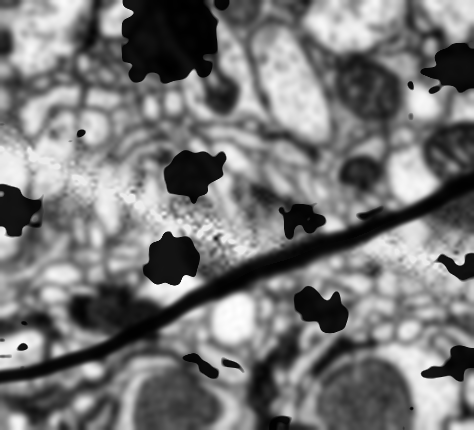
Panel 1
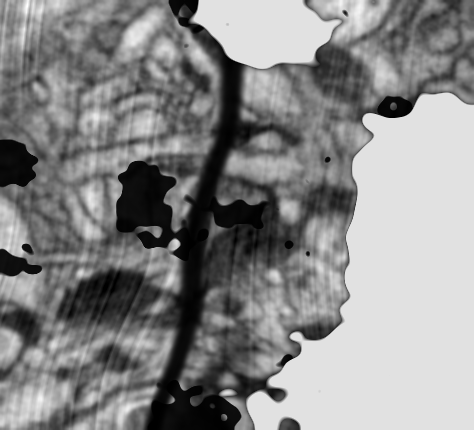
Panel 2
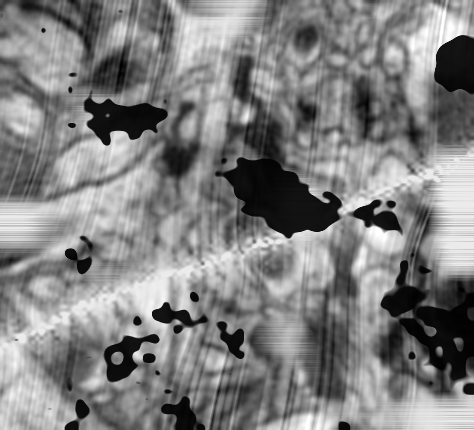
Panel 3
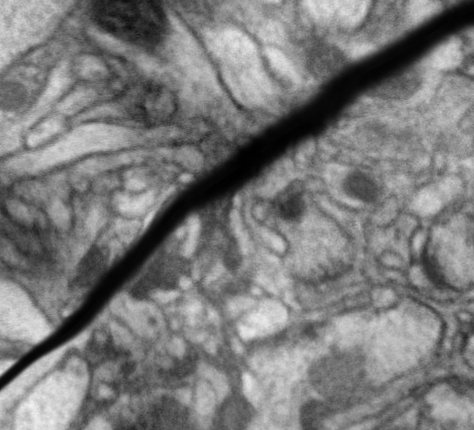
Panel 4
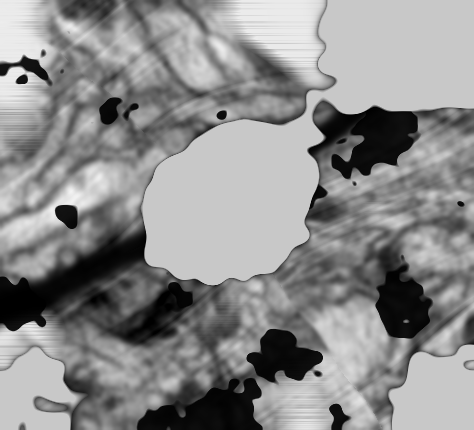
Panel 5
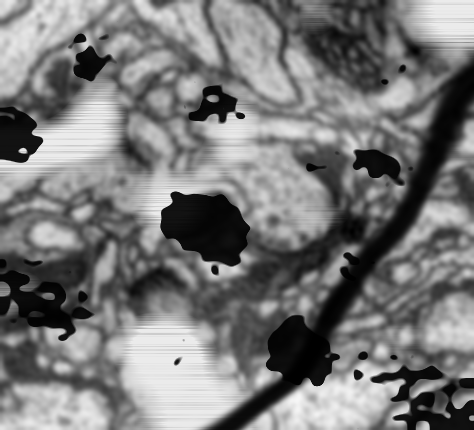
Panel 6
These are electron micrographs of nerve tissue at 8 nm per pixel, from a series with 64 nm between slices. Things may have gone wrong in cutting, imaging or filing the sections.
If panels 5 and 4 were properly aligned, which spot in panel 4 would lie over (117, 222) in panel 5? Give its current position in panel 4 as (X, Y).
(123, 161)

